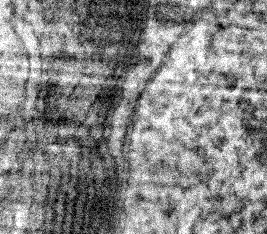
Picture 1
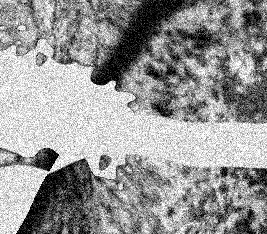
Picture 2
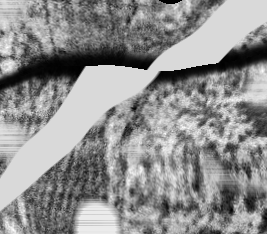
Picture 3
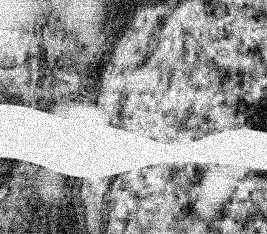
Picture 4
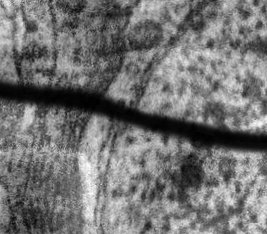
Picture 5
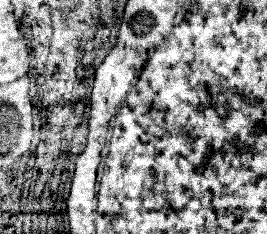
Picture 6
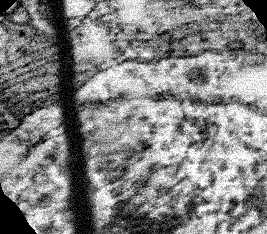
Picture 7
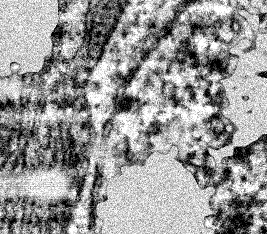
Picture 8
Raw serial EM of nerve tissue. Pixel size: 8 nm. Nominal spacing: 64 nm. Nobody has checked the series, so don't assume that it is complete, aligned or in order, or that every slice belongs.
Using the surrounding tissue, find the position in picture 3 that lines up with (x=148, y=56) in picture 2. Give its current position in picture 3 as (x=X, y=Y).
(x=196, y=93)

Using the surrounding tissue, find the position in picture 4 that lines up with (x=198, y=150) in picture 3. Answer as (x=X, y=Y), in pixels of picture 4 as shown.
(x=193, y=187)

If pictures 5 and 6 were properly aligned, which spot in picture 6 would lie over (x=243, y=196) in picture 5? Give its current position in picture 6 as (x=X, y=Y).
(x=240, y=218)

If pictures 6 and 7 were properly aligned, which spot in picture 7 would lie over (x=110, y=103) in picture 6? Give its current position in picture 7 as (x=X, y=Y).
(x=109, y=93)

